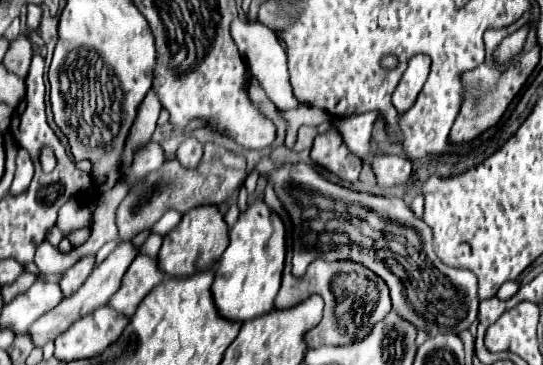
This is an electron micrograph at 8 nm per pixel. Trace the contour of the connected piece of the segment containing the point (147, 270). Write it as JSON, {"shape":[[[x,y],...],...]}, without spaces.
{"shape":[[[137,256],[131,266],[127,268],[123,282],[121,282],[121,290],[115,292],[109,298],[109,306],[113,310],[117,310],[119,314],[131,316],[139,302],[145,298],[145,294],[155,288],[159,282],[165,280],[165,274],[157,268],[157,260],[149,258],[149,256]]]}

